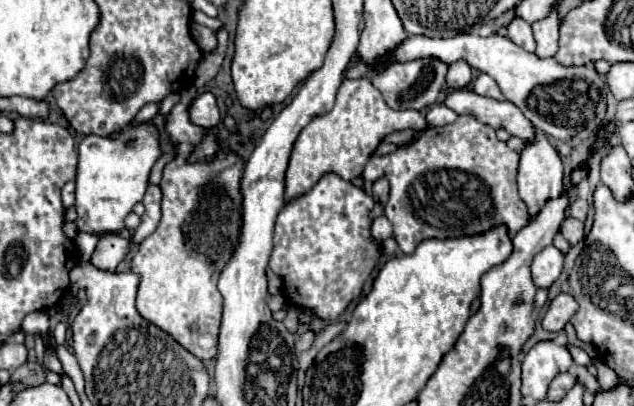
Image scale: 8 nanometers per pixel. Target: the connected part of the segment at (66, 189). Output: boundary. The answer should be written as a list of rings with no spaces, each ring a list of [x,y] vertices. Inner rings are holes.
[[[75,182],[66,183],[61,189],[62,203],[65,209],[74,206],[75,203]]]

